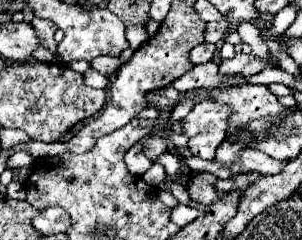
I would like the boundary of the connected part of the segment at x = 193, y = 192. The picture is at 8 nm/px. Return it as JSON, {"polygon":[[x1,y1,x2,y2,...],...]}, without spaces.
{"polygon":[[206,172,196,174,196,176,190,180,190,184,188,184,188,194,190,194,190,198,194,198,194,200,206,204,206,206,208,206,208,204,214,204,216,200,220,200,222,192,216,190,216,186,214,186,216,180,218,180,218,178,216,178,214,174,206,174]]}

